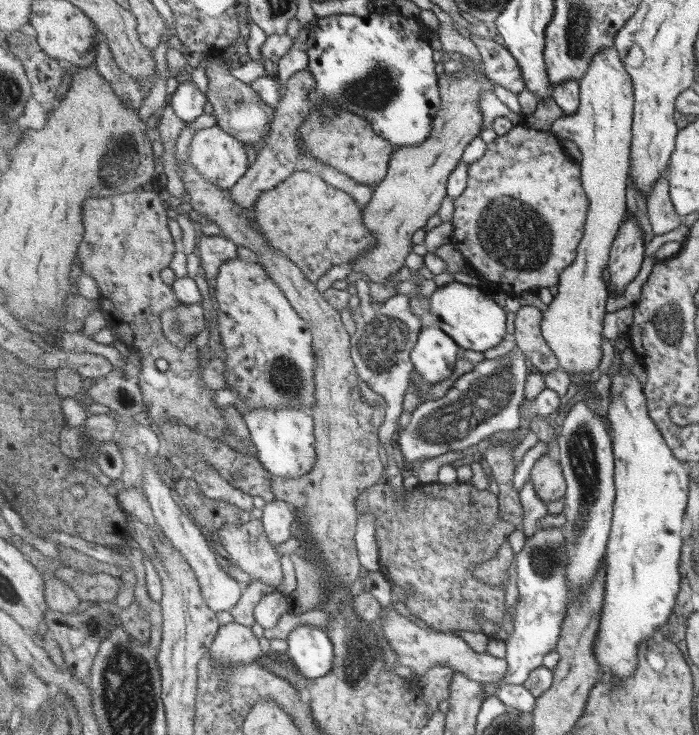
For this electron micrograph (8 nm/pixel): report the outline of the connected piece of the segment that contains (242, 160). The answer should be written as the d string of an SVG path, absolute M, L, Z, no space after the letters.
M218 124L203 130L194 130L188 146L188 161L198 170L204 178L217 184L221 188L232 189L249 170L249 156L247 150L238 138L225 132Z

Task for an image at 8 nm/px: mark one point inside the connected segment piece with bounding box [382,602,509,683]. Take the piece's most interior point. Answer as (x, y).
(418, 647)

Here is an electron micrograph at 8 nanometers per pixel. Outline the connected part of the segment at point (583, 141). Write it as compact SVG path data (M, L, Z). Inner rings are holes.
M608 46L592 60L588 73L580 81L580 107L572 115L558 118L552 124L551 132L557 134L562 140L573 141L582 153L582 178L585 192L590 202L586 233L580 242L576 261L561 273L561 284L553 297L548 309L544 311L542 329L545 338L551 345L553 352L560 358L560 368L568 375L573 373L591 373L603 358L603 322L607 316L607 298L610 290L605 283L605 270L611 259L611 252L620 234L621 223L628 214L628 184L632 172L632 142L634 109L636 94L632 76L621 60L619 51L614 46Z

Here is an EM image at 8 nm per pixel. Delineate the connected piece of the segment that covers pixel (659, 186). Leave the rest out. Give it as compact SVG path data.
M665 174L650 190L648 196L648 213L655 234L667 234L681 226L683 216L676 211L670 194L670 182Z

